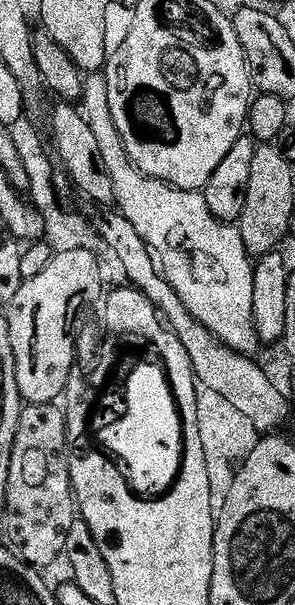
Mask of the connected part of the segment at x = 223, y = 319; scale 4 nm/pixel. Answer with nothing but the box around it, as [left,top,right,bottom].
[80,74,260,354]

